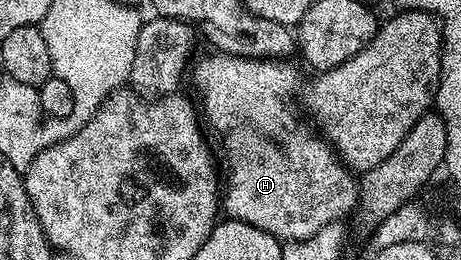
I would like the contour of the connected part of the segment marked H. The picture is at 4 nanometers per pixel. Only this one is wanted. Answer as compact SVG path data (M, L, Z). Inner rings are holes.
M223 53L211 54L206 56L205 59L198 60L197 63L195 60L191 64L190 75L192 71L192 83L196 86L197 93L200 94L198 107L202 112L203 122L207 126L209 123L220 134L220 143L224 146L224 159L228 162L228 176L225 174L222 179L223 214L229 219L237 219L243 223L254 225L281 241L295 241L305 239L306 237L314 237L314 233L318 233L318 229L322 229L322 225L330 225L331 223L339 223L347 220L347 215L351 216L356 210L358 202L358 179L353 172L344 166L344 162L340 159L340 156L333 151L331 143L323 135L314 130L313 124L306 121L303 114L300 114L301 116L296 115L295 109L292 108L292 94L296 90L297 94L302 87L299 69L291 67L293 65L291 62L278 59L243 59L237 55L226 55Z

